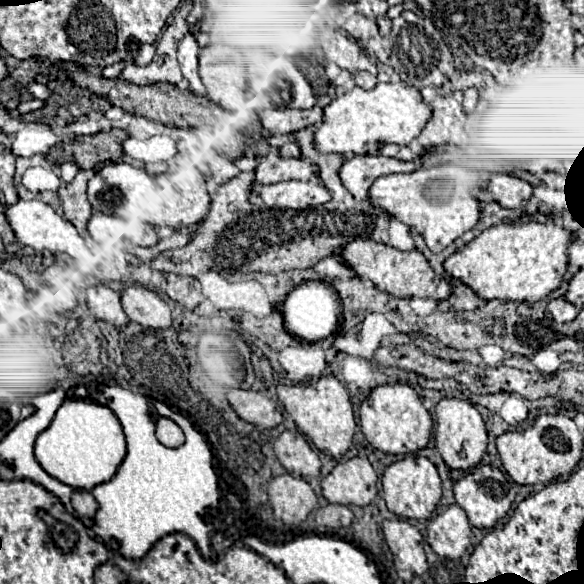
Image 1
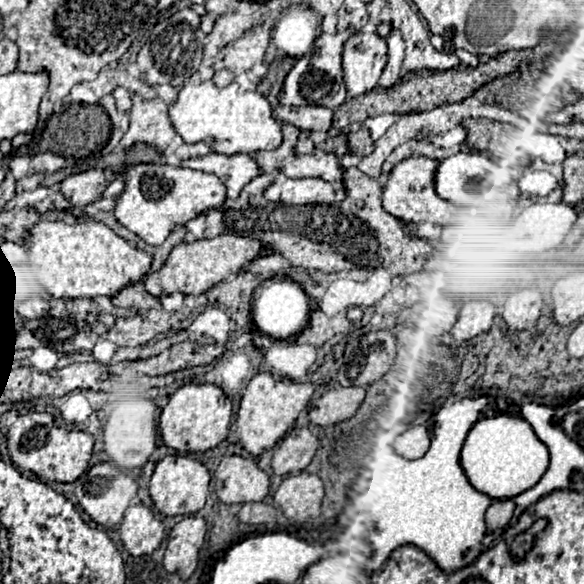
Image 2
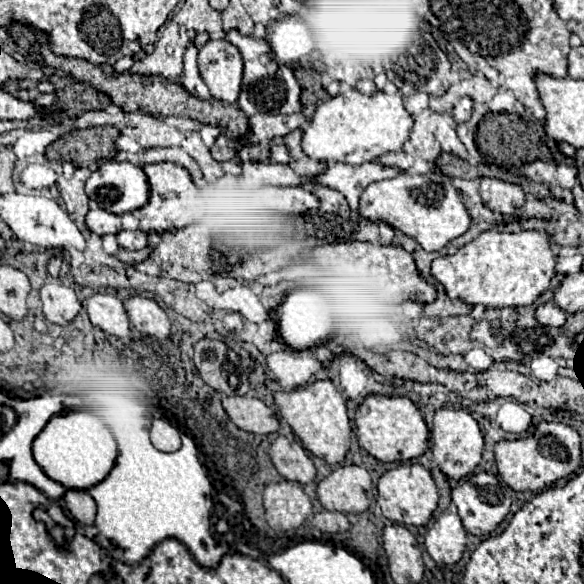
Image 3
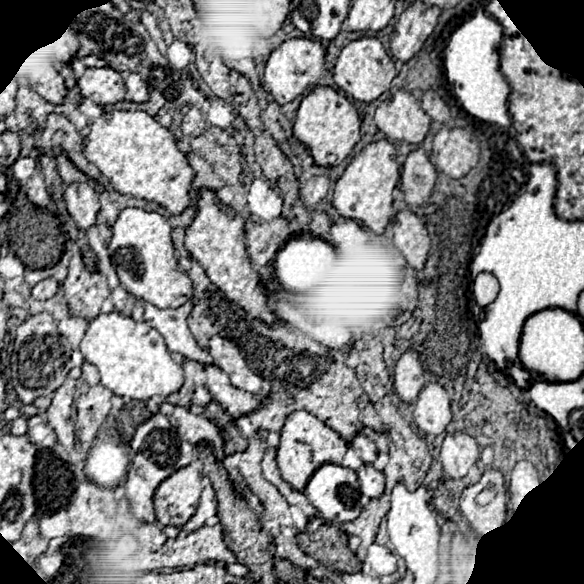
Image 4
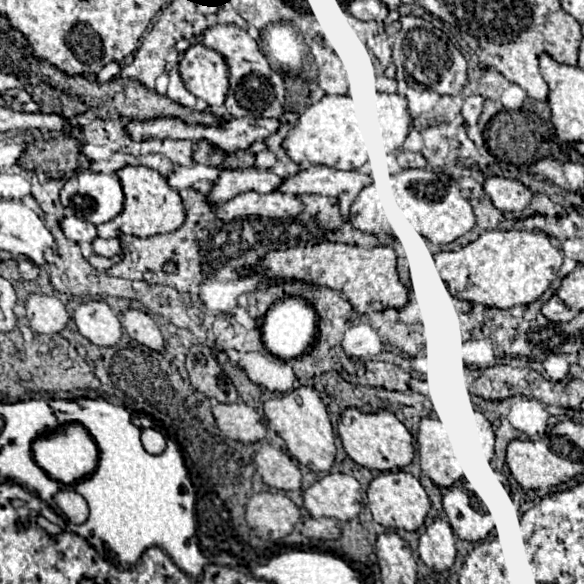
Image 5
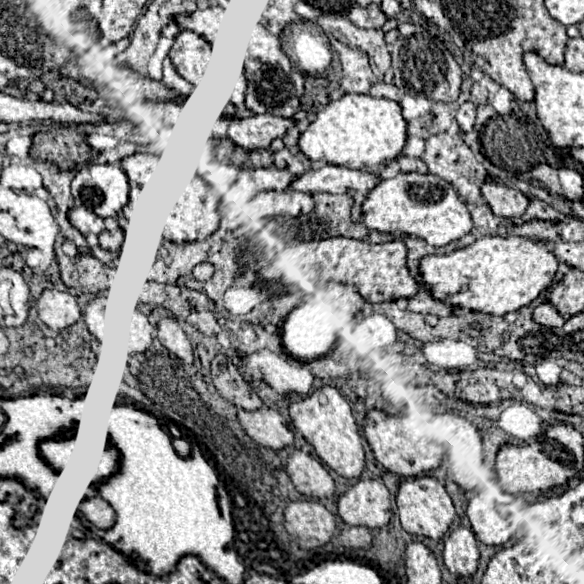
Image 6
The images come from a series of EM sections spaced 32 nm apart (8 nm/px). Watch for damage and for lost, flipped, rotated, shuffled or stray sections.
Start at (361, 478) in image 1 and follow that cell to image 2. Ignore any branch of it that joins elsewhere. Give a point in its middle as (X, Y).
(238, 479)

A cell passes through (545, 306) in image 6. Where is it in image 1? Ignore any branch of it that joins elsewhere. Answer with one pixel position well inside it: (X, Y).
(559, 309)

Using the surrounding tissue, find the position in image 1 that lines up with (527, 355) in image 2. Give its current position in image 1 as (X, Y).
(56, 343)

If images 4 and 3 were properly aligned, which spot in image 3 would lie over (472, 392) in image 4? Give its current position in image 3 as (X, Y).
(97, 357)

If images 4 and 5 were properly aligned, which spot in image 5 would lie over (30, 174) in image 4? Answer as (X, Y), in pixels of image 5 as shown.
(568, 174)

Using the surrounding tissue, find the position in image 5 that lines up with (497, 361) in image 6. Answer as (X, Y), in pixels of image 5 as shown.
(508, 358)

